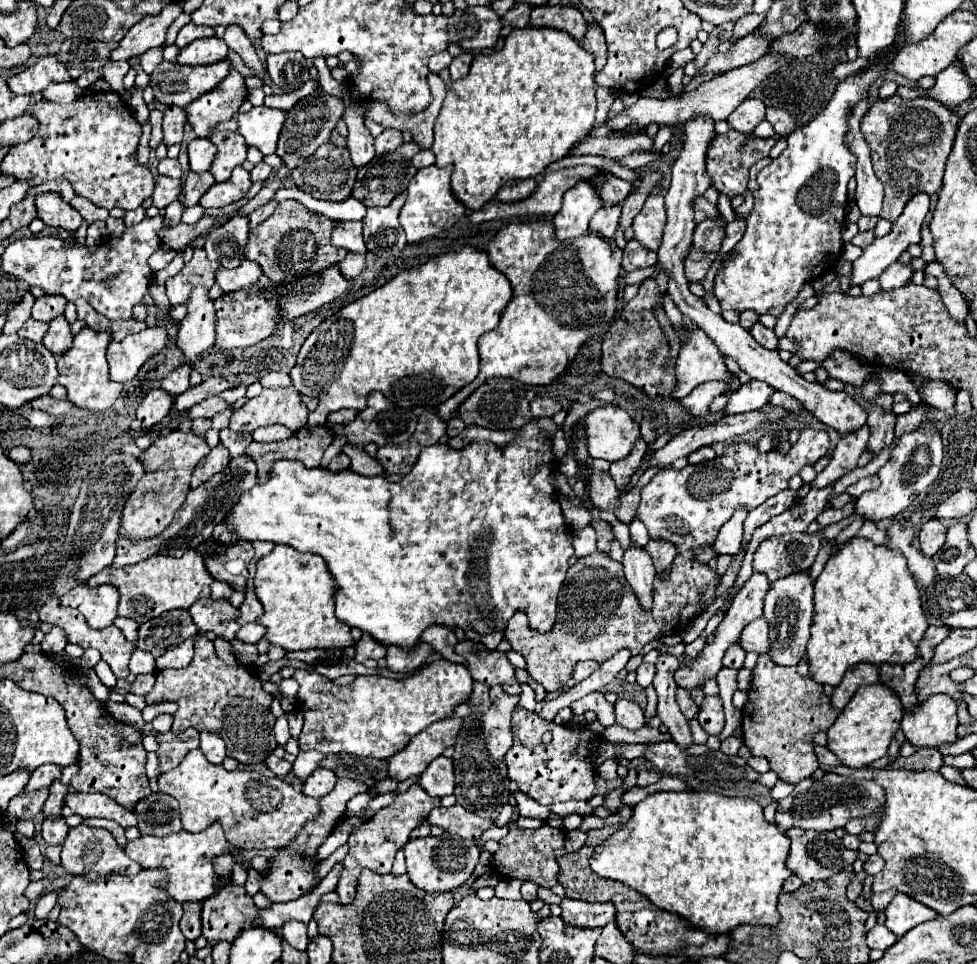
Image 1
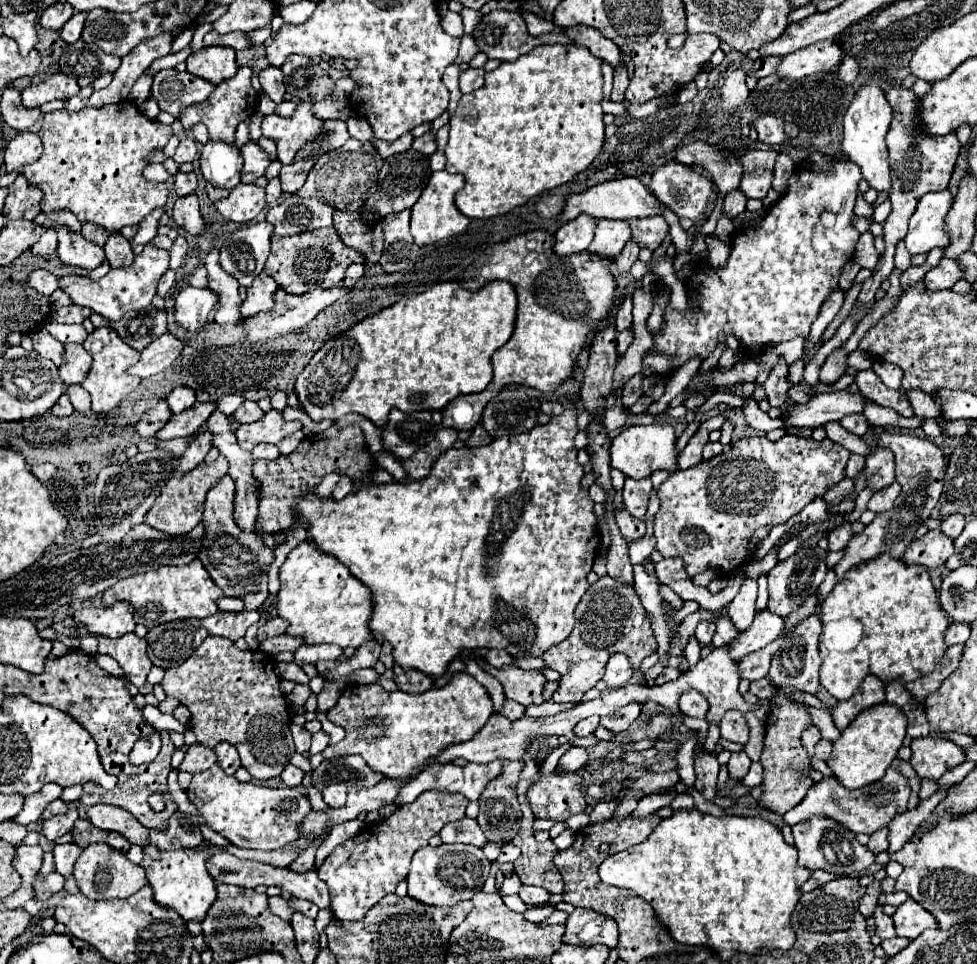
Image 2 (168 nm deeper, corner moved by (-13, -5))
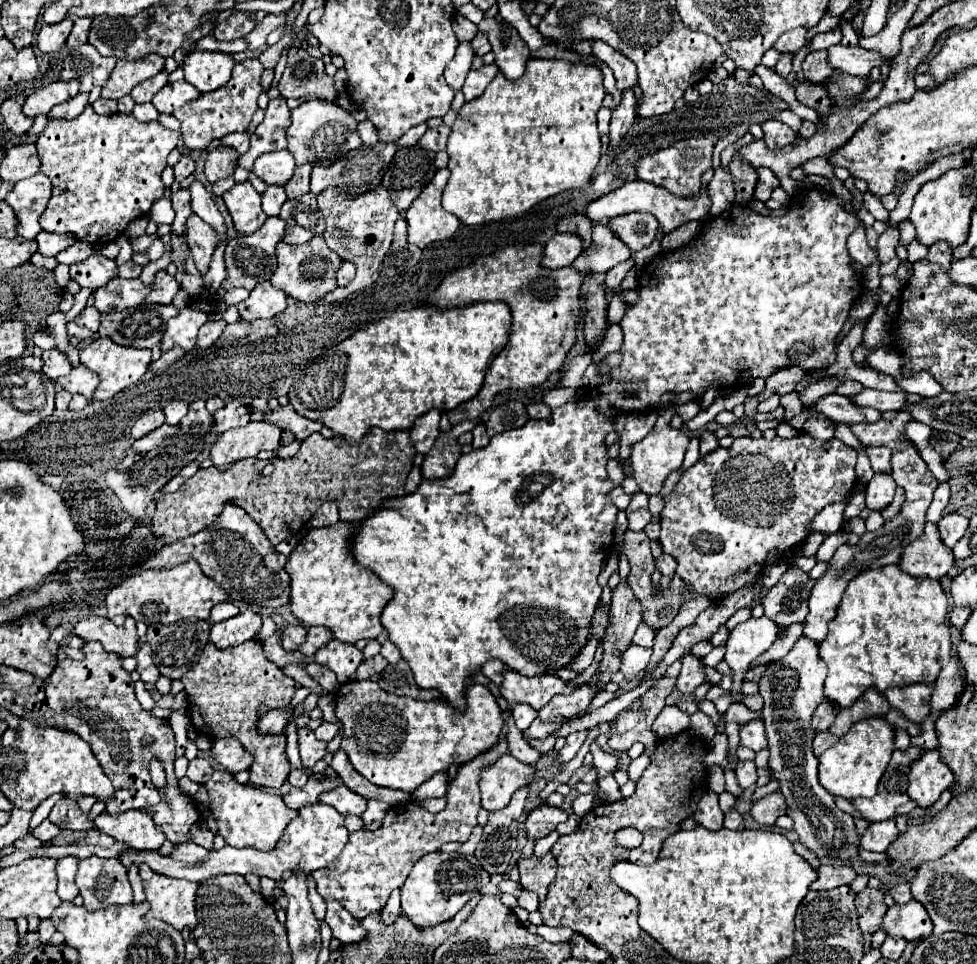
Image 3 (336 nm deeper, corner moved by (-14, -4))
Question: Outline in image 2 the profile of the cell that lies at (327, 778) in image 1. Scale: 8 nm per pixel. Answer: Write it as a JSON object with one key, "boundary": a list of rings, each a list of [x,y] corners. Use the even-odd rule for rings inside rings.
{"boundary":[[[331,785],[331,787],[323,789],[323,801],[329,807],[343,807],[345,797],[347,797],[347,787],[345,785]]]}

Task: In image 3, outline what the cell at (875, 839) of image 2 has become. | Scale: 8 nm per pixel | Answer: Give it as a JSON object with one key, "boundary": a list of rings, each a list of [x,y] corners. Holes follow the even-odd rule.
{"boundary":[[[884,820],[884,822],[874,822],[868,826],[866,834],[862,836],[862,848],[870,852],[886,852],[890,842],[898,838],[898,828],[894,820]]]}

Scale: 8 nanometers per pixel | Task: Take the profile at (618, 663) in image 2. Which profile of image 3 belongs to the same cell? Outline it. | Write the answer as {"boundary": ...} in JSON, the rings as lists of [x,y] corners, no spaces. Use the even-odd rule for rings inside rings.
{"boundary":[[[630,646],[624,654],[624,662],[620,662],[620,672],[632,680],[636,676],[640,676],[646,670],[646,664],[650,660],[652,648],[642,648],[642,646]]]}

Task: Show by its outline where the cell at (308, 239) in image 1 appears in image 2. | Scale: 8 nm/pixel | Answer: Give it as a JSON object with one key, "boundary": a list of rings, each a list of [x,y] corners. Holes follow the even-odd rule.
{"boundary":[[[333,227],[307,231],[295,237],[271,237],[271,255],[265,263],[265,273],[275,279],[279,287],[287,293],[301,295],[309,293],[315,287],[331,289],[337,287],[345,275],[345,269],[353,263],[363,263],[363,255],[355,249],[347,249],[347,245],[335,235]]]}

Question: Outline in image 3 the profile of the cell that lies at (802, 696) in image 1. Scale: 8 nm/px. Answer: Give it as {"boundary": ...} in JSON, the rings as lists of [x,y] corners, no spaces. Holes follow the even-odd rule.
{"boundary":[[[772,792],[772,794],[766,794],[762,800],[758,800],[750,814],[752,818],[758,822],[758,824],[774,824],[782,814],[786,814],[788,810],[788,804],[784,802],[784,796],[780,792]]]}

